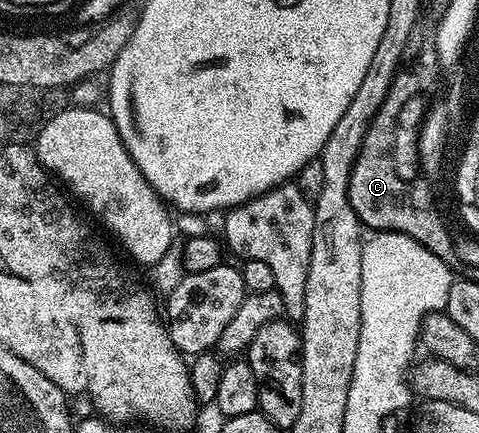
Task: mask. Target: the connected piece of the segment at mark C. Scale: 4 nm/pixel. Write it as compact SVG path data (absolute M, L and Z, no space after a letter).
M429 45L429 55L431 55L431 65L429 65L427 75L419 77L419 73L415 73L415 70L408 66L404 73L396 74L394 81L391 82L391 91L385 97L377 117L373 117L365 133L365 141L361 145L357 161L351 170L349 201L364 228L372 227L370 230L375 233L396 231L402 235L408 235L413 237L413 241L425 245L429 253L433 253L433 239L439 241L439 227L442 223L439 219L435 219L435 211L427 211L427 207L419 203L419 199L423 199L423 187L419 187L419 191L415 191L415 187L407 187L407 179L411 179L411 171L415 171L415 123L419 123L419 111L428 111L423 108L423 103L419 103L419 95L415 95L415 91L429 91L435 95L436 82L441 79L441 58L434 46Z

